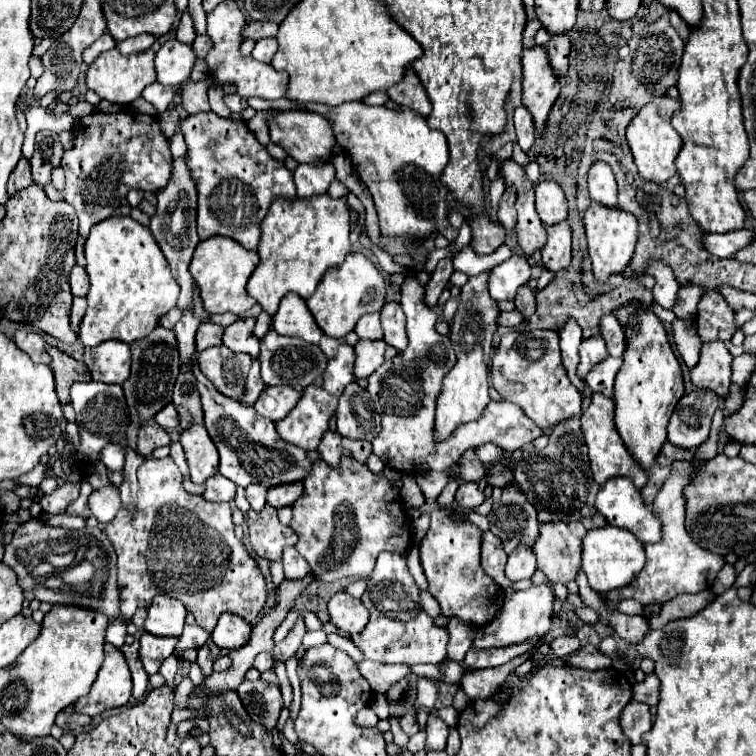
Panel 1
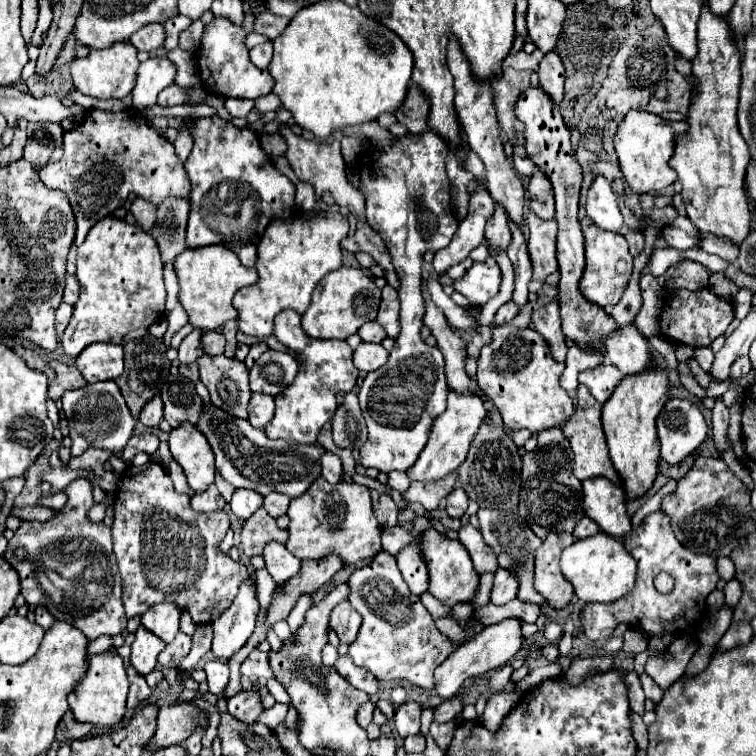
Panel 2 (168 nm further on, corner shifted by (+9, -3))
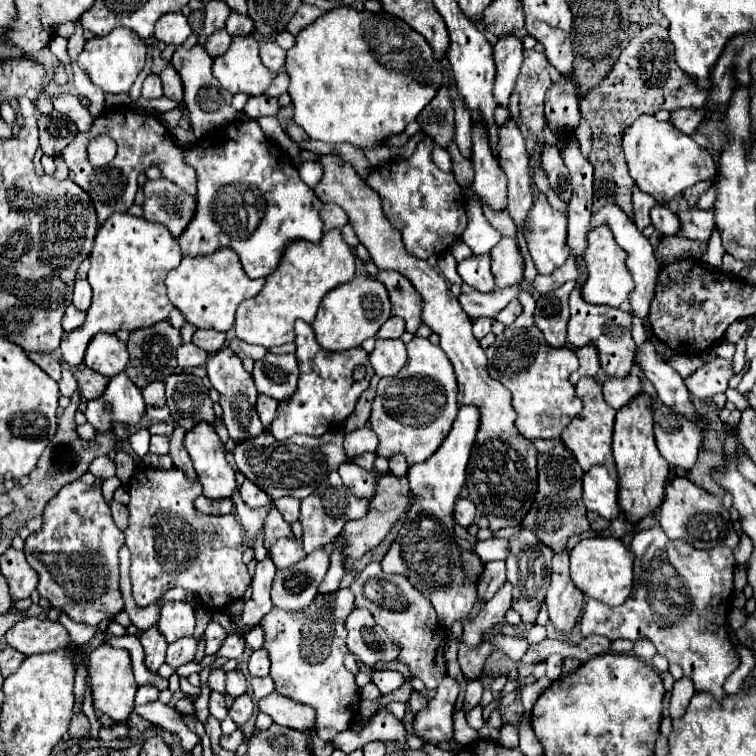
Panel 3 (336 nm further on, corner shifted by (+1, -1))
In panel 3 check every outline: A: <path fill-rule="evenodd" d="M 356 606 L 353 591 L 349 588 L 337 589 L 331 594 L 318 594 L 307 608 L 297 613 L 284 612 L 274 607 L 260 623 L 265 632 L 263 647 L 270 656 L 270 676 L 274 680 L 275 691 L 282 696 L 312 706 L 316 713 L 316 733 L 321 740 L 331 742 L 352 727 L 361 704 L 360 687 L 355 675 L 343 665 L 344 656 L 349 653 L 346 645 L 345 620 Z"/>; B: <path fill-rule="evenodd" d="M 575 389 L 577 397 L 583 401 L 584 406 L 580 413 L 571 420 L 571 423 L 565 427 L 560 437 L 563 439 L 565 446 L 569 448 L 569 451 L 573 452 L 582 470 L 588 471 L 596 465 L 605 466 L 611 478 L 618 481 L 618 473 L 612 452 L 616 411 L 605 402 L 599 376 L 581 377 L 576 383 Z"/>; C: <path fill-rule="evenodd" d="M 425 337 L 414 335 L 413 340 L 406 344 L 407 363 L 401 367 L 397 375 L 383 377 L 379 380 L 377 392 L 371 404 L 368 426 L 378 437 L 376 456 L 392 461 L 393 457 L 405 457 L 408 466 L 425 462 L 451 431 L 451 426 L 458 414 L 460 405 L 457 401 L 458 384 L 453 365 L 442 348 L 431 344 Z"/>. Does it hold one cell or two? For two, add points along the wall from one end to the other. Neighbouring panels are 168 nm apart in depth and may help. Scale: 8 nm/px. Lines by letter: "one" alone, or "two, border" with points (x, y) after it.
A: one
B: one
C: one

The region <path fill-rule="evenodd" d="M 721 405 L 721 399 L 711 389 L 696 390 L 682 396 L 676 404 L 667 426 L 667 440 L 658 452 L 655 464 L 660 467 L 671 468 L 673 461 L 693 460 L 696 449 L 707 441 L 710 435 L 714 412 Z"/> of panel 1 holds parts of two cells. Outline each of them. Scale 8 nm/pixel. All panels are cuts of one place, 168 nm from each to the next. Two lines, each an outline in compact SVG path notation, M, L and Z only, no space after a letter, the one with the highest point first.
M711 389L682 396L667 426L667 441L678 448L697 449L710 435L714 412L721 399Z
M665 441L658 452L655 464L660 467L671 468L673 461L679 460L693 460L695 458L695 449L678 448L676 445L672 445L669 441Z

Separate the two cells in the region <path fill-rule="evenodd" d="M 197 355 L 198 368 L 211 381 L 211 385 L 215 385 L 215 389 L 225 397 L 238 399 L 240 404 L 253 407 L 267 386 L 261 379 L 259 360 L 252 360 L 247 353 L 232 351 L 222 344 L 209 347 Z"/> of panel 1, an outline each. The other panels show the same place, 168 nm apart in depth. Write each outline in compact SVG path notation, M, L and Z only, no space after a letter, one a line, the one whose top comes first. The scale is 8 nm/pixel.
M224 344L209 347L197 355L198 368L218 392L225 397L242 398L253 363L250 355L227 349Z
M253 360L250 371L247 375L247 382L245 383L245 390L242 398L239 398L239 403L253 407L258 397L262 394L263 389L267 385L261 379L261 370L259 360Z

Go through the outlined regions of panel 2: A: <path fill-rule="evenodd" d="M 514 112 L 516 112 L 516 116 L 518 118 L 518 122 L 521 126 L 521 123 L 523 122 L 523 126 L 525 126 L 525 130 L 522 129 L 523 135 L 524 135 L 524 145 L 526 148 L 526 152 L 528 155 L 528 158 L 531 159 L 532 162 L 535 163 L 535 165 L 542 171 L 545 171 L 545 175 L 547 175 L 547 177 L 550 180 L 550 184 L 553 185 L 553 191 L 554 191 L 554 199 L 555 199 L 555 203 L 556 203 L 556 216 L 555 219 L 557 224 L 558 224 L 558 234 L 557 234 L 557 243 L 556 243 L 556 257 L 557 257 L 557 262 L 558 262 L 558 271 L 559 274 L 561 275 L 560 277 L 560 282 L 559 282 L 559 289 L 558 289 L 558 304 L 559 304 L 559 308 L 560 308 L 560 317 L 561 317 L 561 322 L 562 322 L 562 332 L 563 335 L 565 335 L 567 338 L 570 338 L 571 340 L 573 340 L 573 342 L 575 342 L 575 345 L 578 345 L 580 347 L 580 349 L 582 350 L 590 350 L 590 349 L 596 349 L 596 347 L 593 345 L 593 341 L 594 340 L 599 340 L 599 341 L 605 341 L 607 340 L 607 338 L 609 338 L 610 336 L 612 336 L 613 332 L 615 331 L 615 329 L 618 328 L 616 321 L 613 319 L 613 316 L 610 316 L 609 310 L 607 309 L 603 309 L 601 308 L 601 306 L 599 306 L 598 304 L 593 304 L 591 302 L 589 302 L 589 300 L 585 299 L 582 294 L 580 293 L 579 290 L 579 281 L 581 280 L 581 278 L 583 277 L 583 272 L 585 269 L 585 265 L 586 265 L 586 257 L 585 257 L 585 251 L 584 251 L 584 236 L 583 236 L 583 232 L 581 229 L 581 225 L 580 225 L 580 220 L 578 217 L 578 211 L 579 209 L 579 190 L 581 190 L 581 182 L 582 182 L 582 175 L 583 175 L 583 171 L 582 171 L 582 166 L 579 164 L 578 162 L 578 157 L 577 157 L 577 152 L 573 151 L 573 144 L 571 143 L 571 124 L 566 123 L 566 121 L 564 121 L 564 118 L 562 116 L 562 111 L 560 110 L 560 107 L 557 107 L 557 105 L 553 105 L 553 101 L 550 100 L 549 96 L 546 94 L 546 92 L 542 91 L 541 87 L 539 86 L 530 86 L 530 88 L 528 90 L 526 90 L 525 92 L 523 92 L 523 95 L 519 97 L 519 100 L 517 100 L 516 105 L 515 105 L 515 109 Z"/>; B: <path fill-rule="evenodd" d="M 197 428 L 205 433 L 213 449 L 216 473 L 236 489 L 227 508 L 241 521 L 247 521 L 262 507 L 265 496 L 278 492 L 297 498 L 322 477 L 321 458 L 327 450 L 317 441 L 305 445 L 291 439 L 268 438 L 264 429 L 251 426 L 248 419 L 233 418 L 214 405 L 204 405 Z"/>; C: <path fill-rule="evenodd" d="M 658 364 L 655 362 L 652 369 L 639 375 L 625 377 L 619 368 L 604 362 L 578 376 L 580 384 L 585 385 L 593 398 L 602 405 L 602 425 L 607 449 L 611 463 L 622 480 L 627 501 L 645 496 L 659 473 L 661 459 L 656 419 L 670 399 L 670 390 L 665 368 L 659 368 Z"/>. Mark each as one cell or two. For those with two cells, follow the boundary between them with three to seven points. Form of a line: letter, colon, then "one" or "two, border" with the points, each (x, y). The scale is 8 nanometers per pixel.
A: one
B: two, border (236, 489), (248, 488), (264, 496)
C: two, border (625, 377), (614, 388), (608, 400), (601, 404)

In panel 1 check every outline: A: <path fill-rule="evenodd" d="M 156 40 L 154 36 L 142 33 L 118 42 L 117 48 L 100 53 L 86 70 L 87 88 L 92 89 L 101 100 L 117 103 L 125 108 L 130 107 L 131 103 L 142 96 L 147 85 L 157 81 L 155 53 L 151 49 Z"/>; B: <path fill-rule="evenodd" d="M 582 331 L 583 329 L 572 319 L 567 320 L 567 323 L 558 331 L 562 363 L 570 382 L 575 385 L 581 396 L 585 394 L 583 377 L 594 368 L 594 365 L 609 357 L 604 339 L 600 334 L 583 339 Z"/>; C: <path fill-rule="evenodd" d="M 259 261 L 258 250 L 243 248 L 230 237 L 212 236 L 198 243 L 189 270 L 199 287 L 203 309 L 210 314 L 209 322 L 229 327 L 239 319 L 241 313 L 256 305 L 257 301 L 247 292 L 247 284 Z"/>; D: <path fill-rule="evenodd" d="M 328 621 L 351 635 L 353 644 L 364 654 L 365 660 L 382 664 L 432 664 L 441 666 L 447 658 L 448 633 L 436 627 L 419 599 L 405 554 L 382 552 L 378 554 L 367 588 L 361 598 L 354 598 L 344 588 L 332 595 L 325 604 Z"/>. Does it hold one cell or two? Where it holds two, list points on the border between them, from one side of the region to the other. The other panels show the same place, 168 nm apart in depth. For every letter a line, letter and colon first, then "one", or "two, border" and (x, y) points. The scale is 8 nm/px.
A: two, border (117, 47), (126, 55), (150, 49)
B: two, border (583, 339), (578, 345), (578, 364), (576, 367), (576, 371), (582, 377)
C: two, border (210, 315), (229, 310), (238, 315)
D: two, border (361, 598), (363, 607), (369, 613), (368, 621), (359, 632), (351, 635)

